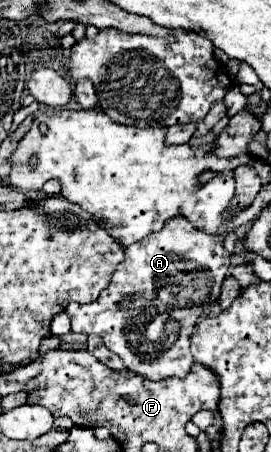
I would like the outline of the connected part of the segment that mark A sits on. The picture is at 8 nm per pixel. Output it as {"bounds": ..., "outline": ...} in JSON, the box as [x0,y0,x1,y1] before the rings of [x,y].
{"bounds":[66,226,230,380],"outline":[[[164,226],[160,232],[154,232],[126,248],[124,262],[118,264],[112,274],[110,284],[102,290],[100,298],[92,304],[68,304],[66,312],[72,320],[72,332],[98,334],[102,336],[108,350],[118,354],[124,366],[132,372],[138,372],[150,380],[160,380],[168,376],[186,376],[194,362],[190,354],[190,336],[198,318],[216,304],[220,296],[222,282],[228,276],[230,254],[224,248],[224,236],[210,236],[198,232],[196,228],[172,230]]]}

